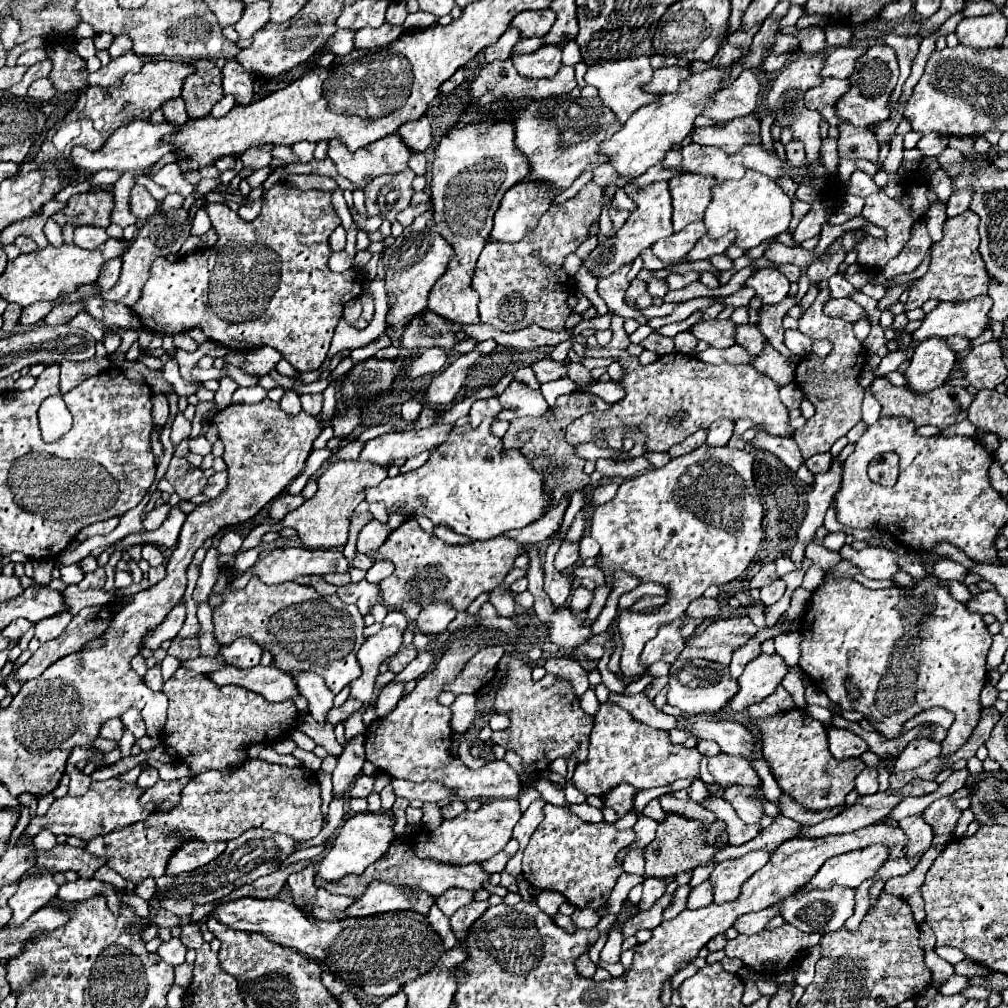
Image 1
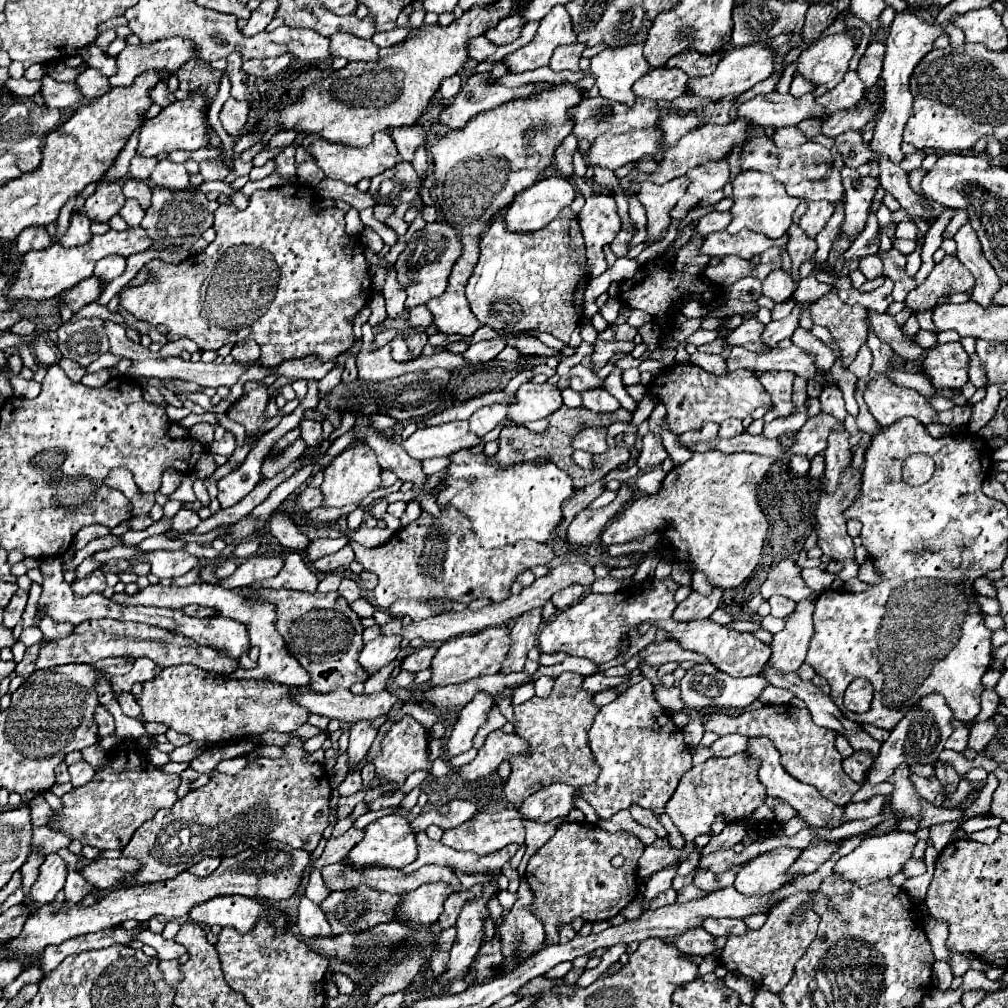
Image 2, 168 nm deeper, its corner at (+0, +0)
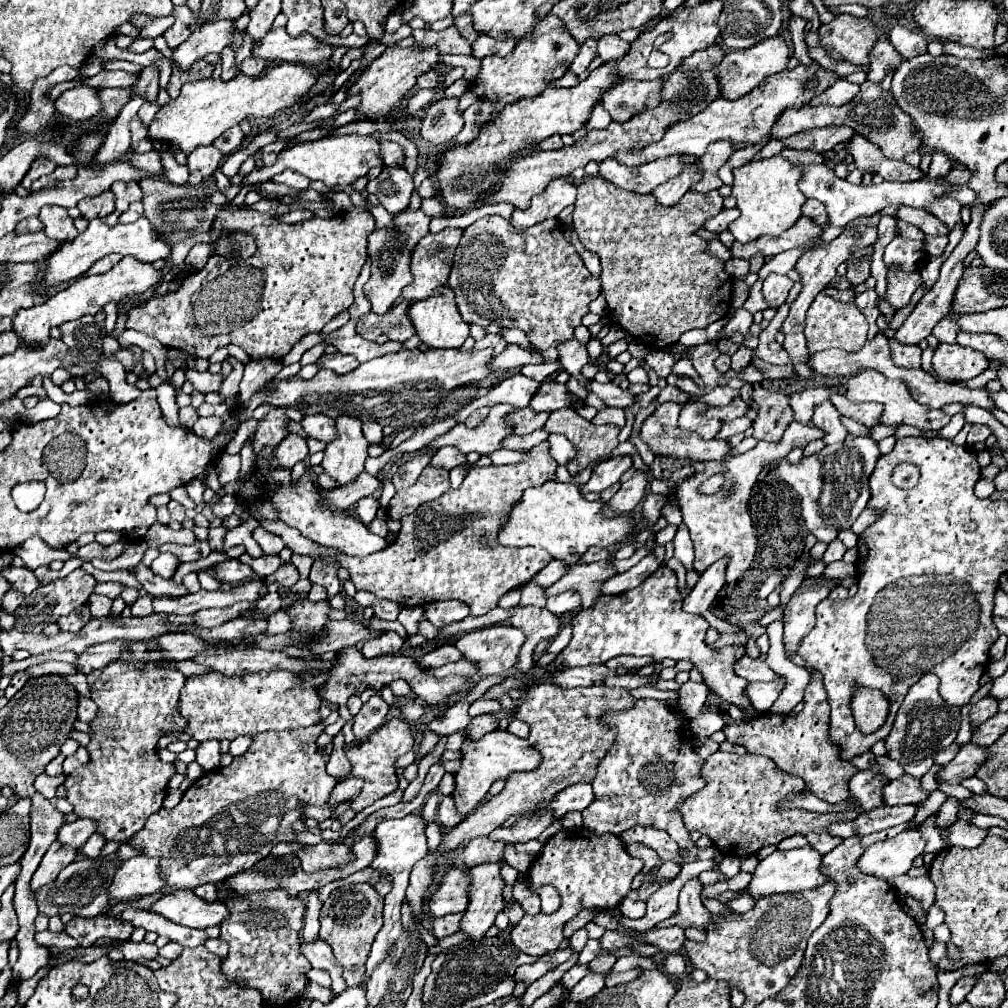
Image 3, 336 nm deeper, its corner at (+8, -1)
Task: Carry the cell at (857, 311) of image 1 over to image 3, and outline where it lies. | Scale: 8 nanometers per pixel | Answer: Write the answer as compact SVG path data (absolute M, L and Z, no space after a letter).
M889 337L889 347L891 347L891 359L897 367L907 367L907 369L921 367L919 345L905 345L905 343L899 343L895 337Z

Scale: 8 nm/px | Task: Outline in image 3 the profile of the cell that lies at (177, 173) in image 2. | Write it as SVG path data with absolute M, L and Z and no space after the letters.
M149 151L149 153L133 153L129 155L129 161L133 167L149 173L151 177L163 177L163 163L159 157L159 151Z

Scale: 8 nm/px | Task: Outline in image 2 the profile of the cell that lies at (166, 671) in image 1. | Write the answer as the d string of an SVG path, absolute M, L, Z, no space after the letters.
M157 584L157 586L147 586L147 588L139 590L139 594L135 594L135 596L127 596L125 592L123 594L115 594L113 600L119 602L119 604L129 604L131 602L131 606L139 606L141 604L141 606L159 606L159 608L183 608L183 606L189 606L189 604L211 606L211 608L219 610L221 616L237 620L237 622L243 622L247 626L247 630L249 630L251 646L257 646L261 650L257 668L238 668L235 672L228 675L228 678L257 680L269 678L269 680L279 682L279 684L309 686L309 674L289 654L289 650L285 646L285 640L281 638L281 634L275 628L275 606L269 600L255 600L255 602L251 602L251 600L245 600L245 598L237 596L235 592L225 590L223 586L215 586L215 584L191 584L191 586L185 586L185 588L179 588L179 586L165 588L165 586Z

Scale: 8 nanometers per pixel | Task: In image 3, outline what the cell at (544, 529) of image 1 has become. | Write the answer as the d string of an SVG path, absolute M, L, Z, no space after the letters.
M621 455L621 457L611 457L601 461L595 469L591 479L581 487L581 493L589 493L589 491L603 491L615 483L619 483L621 475L631 467L631 457L629 455Z

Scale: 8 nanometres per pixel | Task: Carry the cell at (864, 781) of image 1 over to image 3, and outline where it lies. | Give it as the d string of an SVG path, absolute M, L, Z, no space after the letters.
M929 673L925 677L921 677L907 693L907 697L901 703L901 709L897 711L895 723L891 733L885 739L885 747L887 747L887 757L901 761L901 747L903 747L903 763L905 763L905 773L913 775L913 777L923 777L933 761L937 751L941 751L943 747L951 745L957 737L959 731L959 707L947 705L939 691L939 679Z

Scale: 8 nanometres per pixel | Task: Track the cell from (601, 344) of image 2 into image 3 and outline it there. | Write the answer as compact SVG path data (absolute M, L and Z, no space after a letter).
M569 339L569 341L561 343L557 351L559 351L559 359L561 359L565 371L569 375L573 375L581 385L585 386L585 383L588 383L590 380L583 381L585 377L581 376L581 367L591 361L591 357L587 353L587 347L581 345L577 339Z

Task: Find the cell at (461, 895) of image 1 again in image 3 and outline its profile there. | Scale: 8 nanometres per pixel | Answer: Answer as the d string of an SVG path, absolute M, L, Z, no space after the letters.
M445 915L445 917L435 919L433 921L433 935L437 939L453 935L457 931L457 927L459 927L459 919L461 919L461 915Z

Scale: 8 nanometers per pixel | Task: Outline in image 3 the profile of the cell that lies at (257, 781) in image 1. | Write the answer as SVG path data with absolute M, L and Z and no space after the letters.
M315 723L311 727L289 731L257 733L249 749L235 757L229 767L217 767L205 773L183 793L177 807L153 813L145 827L127 843L145 855L159 857L161 879L171 889L193 889L205 881L221 883L229 875L253 867L253 863L267 857L277 843L297 841L293 823L305 821L305 807L323 807L325 799L329 799L329 793L337 785L337 779L325 771L325 759L317 749L317 737L323 733L323 729L323 723Z

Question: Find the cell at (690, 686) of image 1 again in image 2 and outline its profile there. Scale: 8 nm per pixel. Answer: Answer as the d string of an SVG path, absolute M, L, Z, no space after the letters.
M697 664L695 668L687 670L685 678L681 680L681 698L689 708L703 710L703 708L745 708L759 700L761 690L765 690L769 682L761 676L747 676L747 678L731 678L721 670L715 670L711 664Z

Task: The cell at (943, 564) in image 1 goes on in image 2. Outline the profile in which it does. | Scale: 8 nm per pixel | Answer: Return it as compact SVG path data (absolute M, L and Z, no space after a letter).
M979 578L975 580L975 590L981 594L981 596L989 596L989 598L995 598L997 596L997 590L993 586L993 580L989 578Z

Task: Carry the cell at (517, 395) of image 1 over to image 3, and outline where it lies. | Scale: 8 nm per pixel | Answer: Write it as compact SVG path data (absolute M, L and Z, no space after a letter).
M541 383L541 387L537 389L537 393L531 397L529 407L535 413L541 411L555 411L555 409L563 409L563 407L575 407L579 405L577 397L567 397L567 387L559 385L559 383Z

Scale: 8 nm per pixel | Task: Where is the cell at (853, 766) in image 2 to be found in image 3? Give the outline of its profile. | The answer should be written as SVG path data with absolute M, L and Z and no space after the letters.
M869 769L857 771L849 779L849 793L861 803L863 809L873 809L881 805L881 787L889 783L889 779L877 779Z

